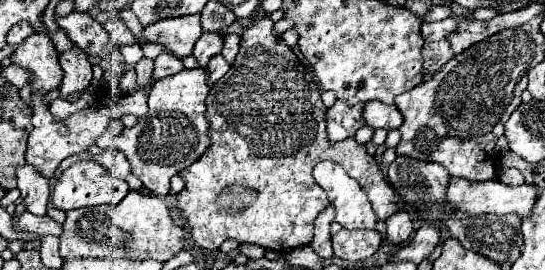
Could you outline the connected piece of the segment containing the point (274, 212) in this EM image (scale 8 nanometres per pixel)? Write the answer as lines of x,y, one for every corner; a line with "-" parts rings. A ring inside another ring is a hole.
266,17
248,25
240,39
240,51
230,71
210,87
206,97
206,119
210,123
210,147
186,169
180,171
184,189
176,195
182,217
192,225
192,241
196,247
216,251
226,239
238,243
256,243
264,249
286,253
288,249
304,247
312,241
316,217
326,209
326,193
314,181
312,169
318,161
330,159
344,167
366,191
378,221
386,221
398,209
410,213
414,221
422,219
420,213
402,201
388,179
382,175
376,159
368,155
366,145
356,143
354,137
330,143
326,133
326,105
320,99
322,87
308,65
280,41
274,23

